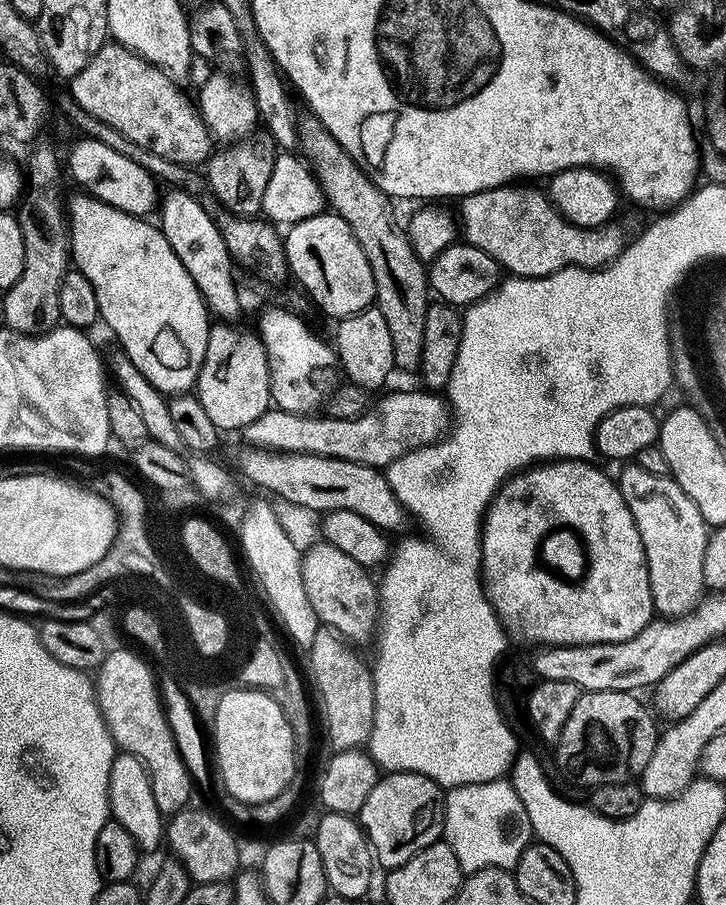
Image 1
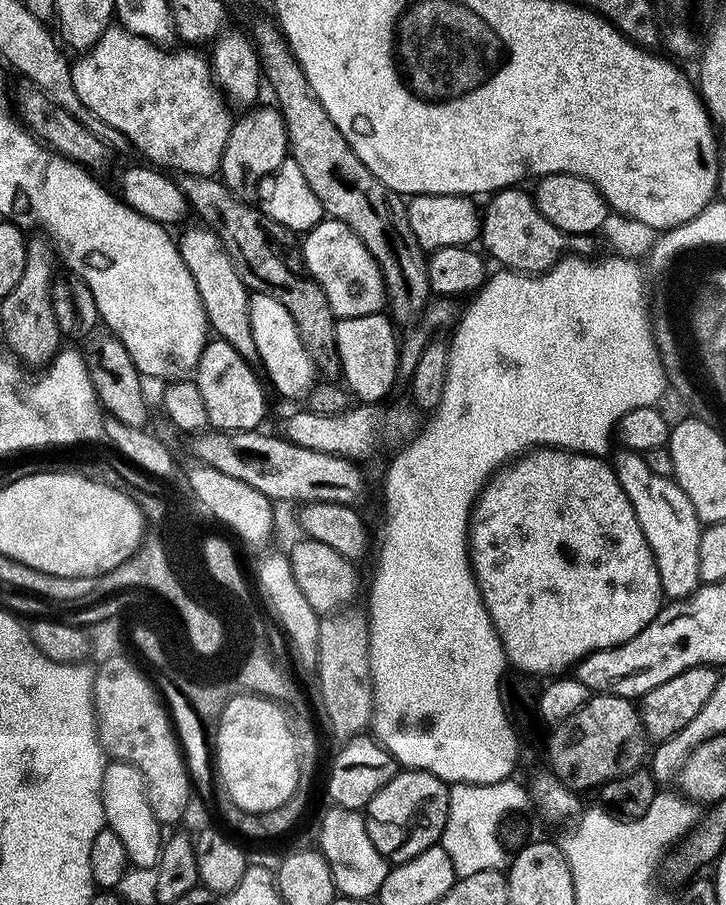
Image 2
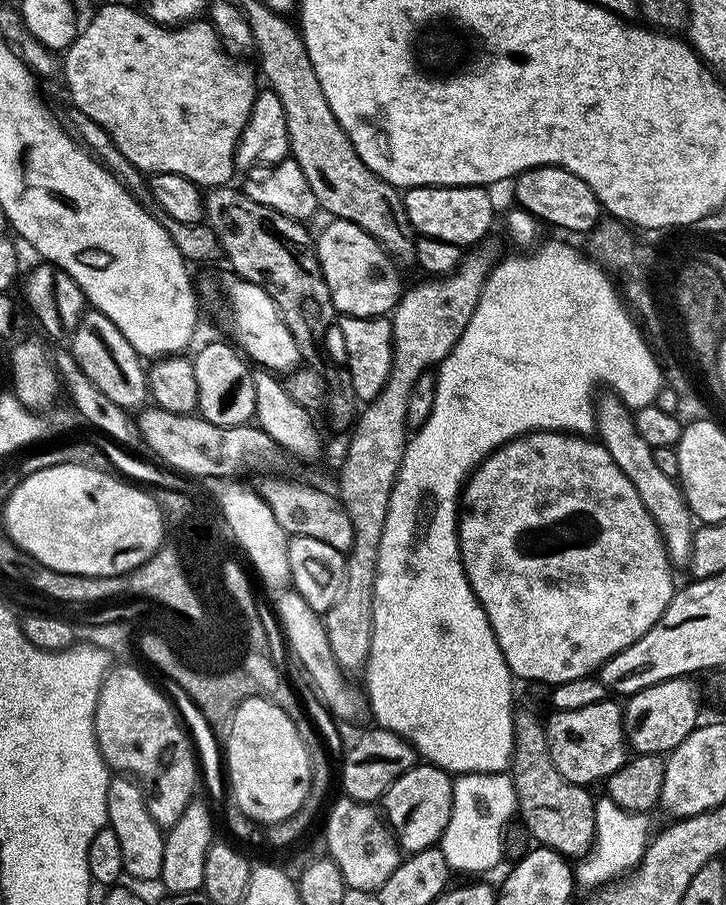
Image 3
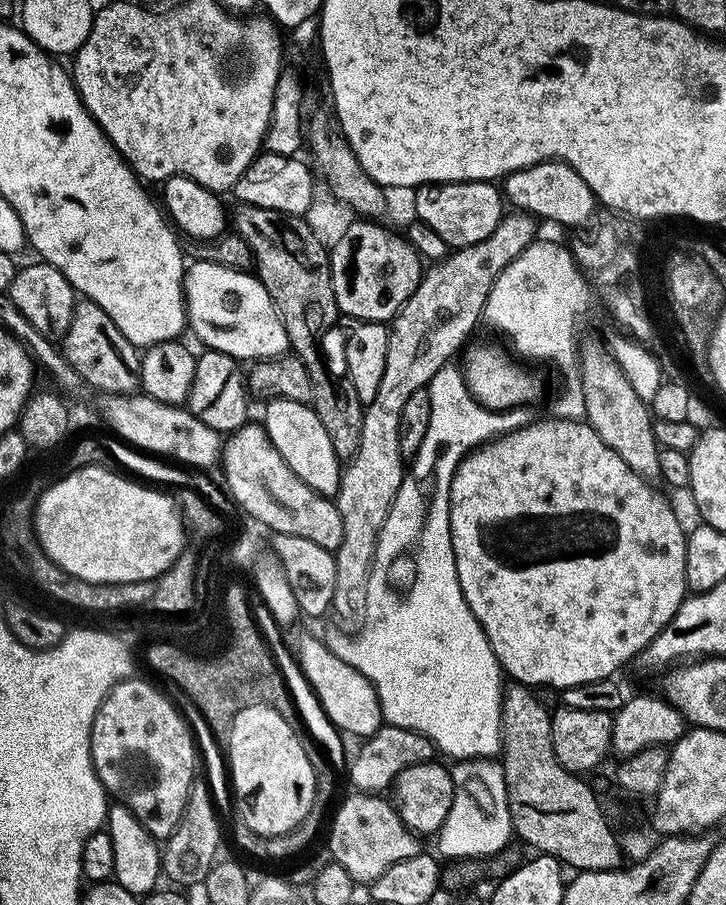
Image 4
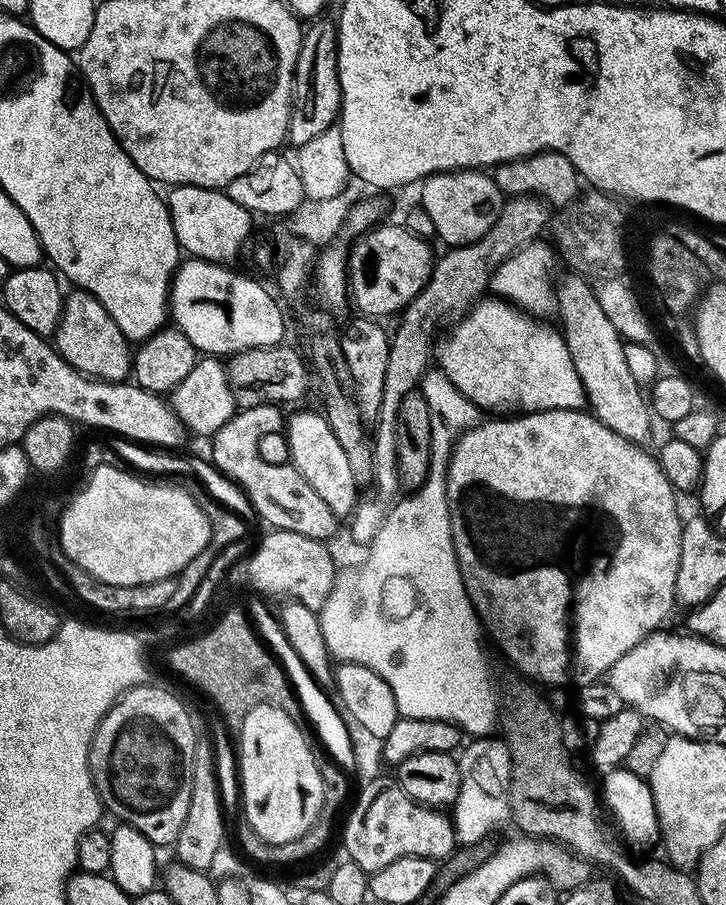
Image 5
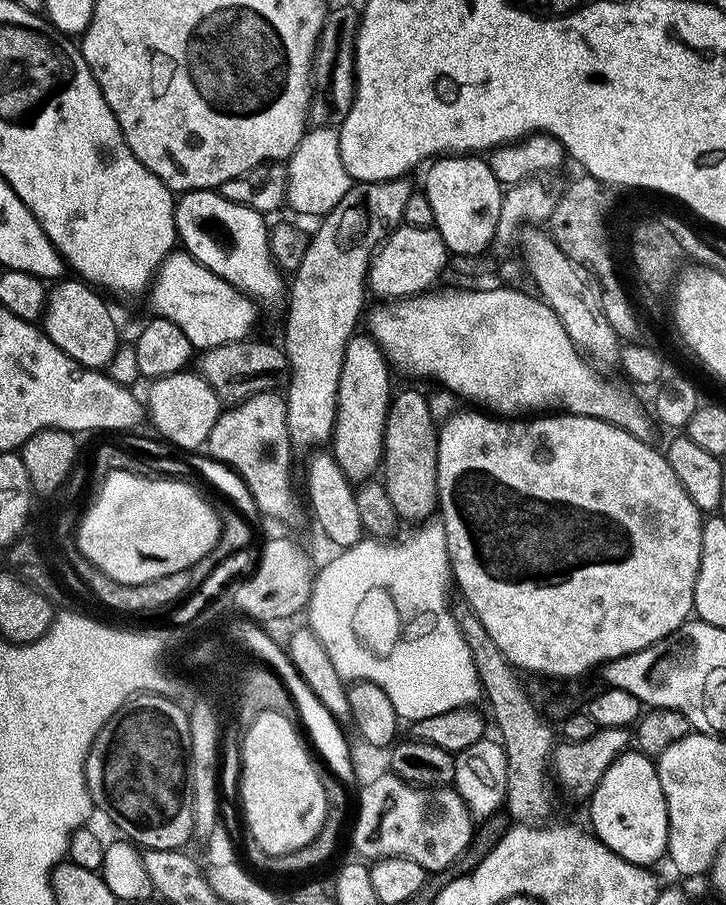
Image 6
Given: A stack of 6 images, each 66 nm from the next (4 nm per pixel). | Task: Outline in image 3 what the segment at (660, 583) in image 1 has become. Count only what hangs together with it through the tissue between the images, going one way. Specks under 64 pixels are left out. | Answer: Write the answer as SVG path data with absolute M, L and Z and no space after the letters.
M615 394L607 395L601 395L596 406L596 432L599 443L604 445L610 458L614 458L618 470L622 470L622 474L626 474L626 478L634 482L634 490L638 490L638 496L642 498L646 510L654 518L673 565L687 565L692 555L694 517L684 500L684 493L679 483L666 478L658 462L654 462L654 450L648 445L646 438L638 434L636 417L628 405Z

